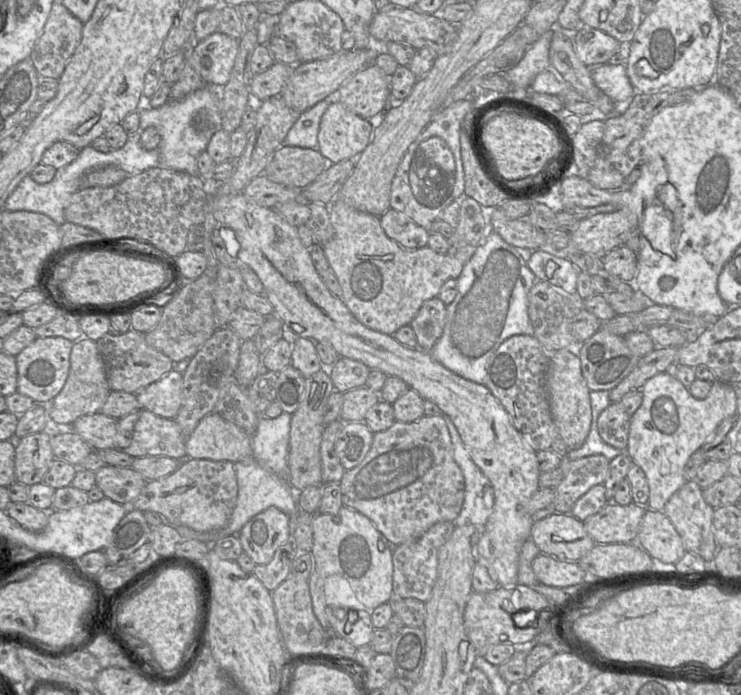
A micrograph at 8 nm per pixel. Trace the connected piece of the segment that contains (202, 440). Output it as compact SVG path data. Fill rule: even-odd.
M212 412L187 437L186 454L194 459L250 461L253 458L251 435Z

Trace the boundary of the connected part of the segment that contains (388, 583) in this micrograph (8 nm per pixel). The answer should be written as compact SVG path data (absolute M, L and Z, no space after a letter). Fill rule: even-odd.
M342 506L338 513L316 513L312 515L314 567L309 577L309 589L313 612L321 626L332 635L332 628L326 616L327 605L330 609L343 608L354 611L371 612L378 606L388 603L393 594L393 546L375 527L372 521L358 511Z

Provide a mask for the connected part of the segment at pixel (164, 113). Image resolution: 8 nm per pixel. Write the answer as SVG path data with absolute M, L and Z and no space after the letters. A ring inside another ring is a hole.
M206 85L180 100L169 100L164 106L159 108L143 106L139 110L139 118L140 133L150 126L156 127L160 132L161 142L158 146L160 165L158 168L199 175L197 157L206 150L213 134L222 129L220 89ZM197 113L206 114L206 119L209 121L209 129L197 130L193 127L193 118Z

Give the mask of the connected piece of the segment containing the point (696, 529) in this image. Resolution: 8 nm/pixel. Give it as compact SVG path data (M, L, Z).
M687 481L667 501L663 512L680 535L686 552L700 556L706 562L711 562L718 550L712 524L714 508L705 502L702 492L703 489L695 481Z

